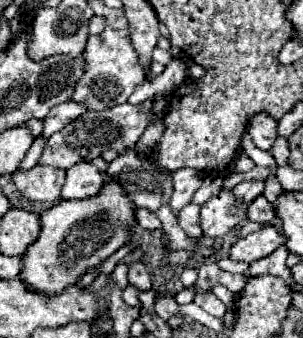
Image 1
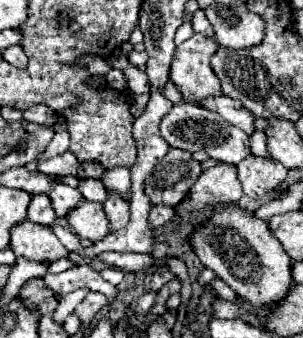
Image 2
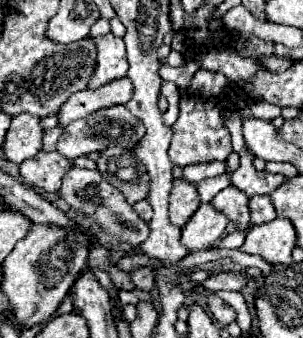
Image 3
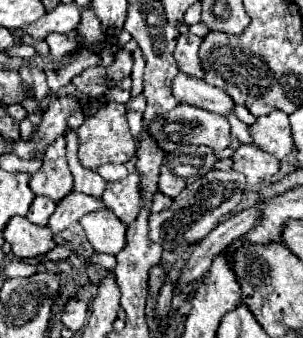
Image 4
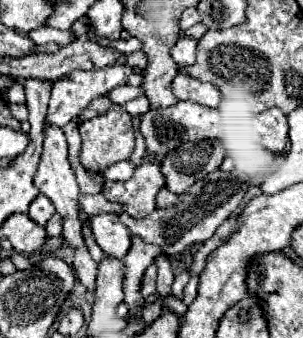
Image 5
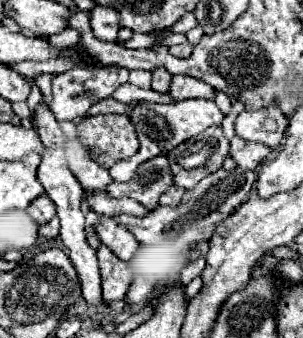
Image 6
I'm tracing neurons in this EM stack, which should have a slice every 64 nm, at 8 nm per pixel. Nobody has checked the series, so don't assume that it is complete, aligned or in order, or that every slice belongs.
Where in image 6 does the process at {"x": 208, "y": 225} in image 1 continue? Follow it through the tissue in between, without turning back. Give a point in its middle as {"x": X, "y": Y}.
{"x": 119, "y": 239}

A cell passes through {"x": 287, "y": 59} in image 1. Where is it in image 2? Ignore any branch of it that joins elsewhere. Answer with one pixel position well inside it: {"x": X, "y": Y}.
{"x": 17, "y": 57}

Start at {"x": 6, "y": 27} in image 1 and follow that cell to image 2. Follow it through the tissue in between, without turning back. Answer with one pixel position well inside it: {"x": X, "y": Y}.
{"x": 302, "y": 19}

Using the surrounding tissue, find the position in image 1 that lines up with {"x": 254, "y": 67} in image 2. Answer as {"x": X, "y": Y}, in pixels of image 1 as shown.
{"x": 48, "y": 67}

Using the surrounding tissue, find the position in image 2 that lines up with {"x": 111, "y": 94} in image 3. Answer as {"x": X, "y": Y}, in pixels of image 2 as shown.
{"x": 191, "y": 94}

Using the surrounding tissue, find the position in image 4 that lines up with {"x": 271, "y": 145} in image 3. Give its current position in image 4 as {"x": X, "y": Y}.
{"x": 31, "y": 145}

